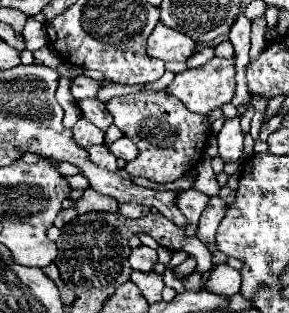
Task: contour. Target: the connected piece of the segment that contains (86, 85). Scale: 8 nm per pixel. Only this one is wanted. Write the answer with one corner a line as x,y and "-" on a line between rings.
77,76
71,80
71,94
75,100
83,100
83,98
95,98
99,90
99,82
87,78
87,76

